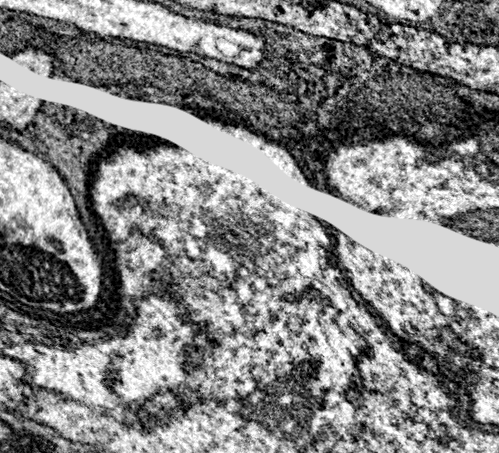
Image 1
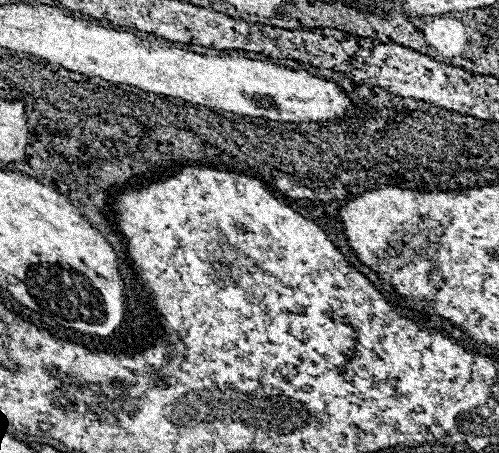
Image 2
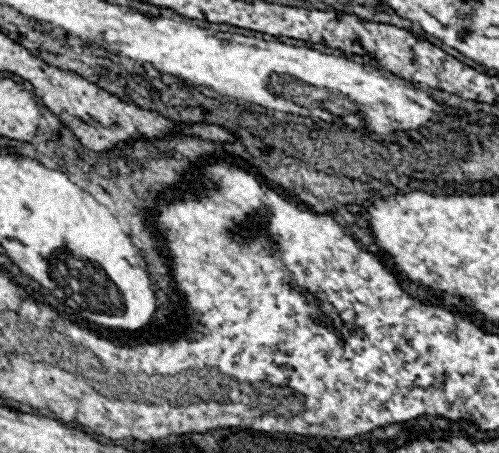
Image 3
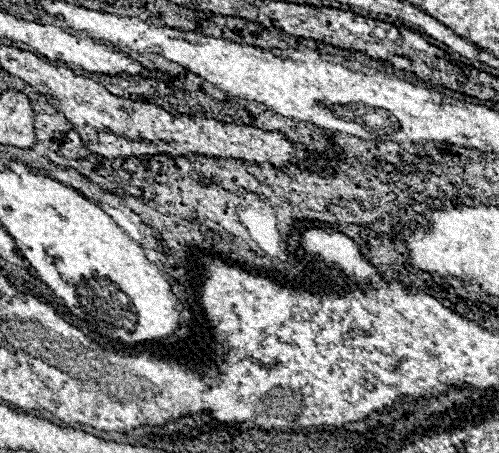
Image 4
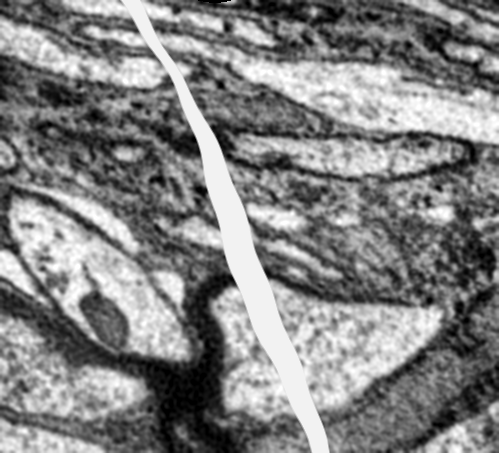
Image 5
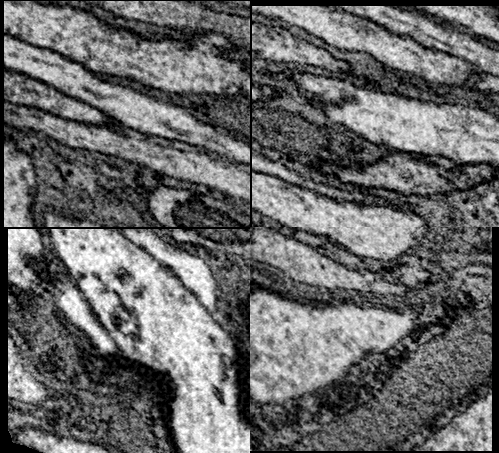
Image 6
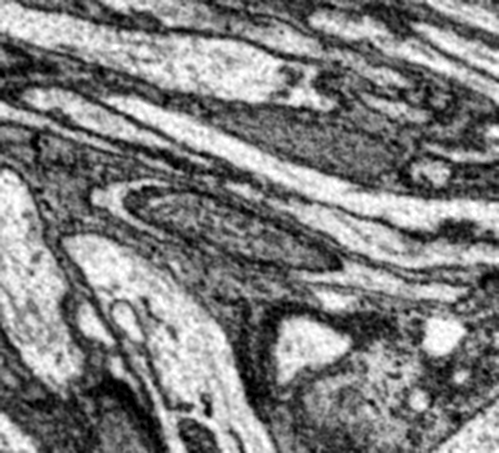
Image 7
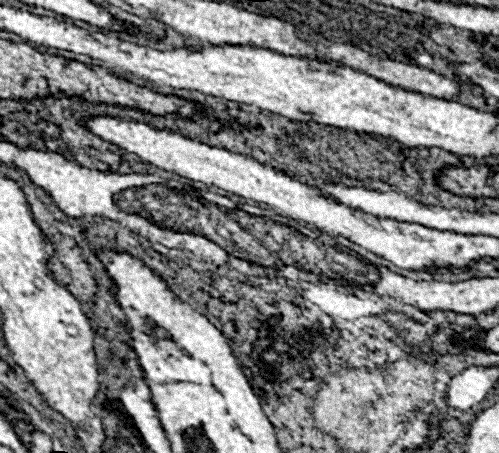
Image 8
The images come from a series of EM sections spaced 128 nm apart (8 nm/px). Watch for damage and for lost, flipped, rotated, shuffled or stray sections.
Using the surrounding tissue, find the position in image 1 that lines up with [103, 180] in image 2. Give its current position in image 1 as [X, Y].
[107, 168]

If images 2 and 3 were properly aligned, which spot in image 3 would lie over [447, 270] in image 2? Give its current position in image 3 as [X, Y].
[452, 261]

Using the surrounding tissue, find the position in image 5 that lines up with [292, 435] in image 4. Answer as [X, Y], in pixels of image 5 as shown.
[281, 436]

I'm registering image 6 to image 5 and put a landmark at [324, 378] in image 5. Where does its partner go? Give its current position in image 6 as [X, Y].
[309, 380]

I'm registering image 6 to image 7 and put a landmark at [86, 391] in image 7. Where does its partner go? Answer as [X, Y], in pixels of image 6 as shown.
[93, 393]

